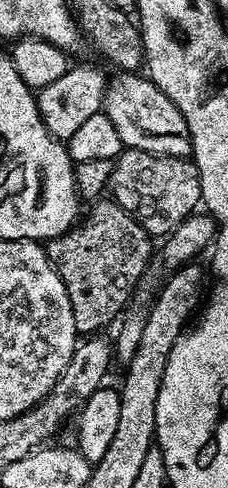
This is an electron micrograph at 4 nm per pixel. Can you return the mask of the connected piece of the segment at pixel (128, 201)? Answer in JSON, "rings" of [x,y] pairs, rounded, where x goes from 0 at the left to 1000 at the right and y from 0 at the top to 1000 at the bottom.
{"rings":[[[557,303],[509,320],[474,379],[487,398],[513,400],[496,400],[509,418],[575,432],[658,486],[737,484],[803,449],[882,422],[877,357],[825,322],[768,326],[741,318]]]}

